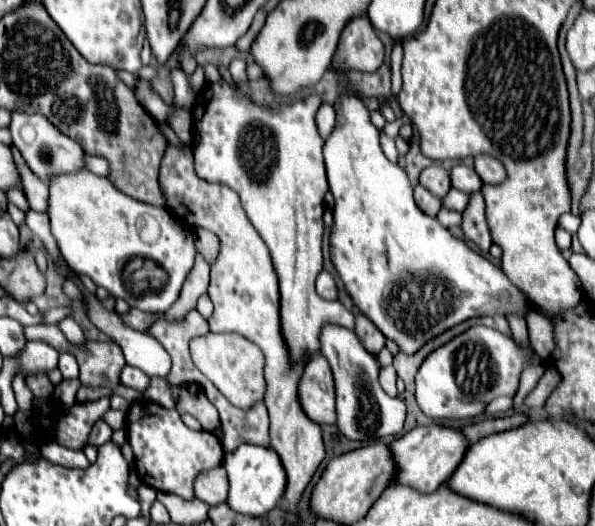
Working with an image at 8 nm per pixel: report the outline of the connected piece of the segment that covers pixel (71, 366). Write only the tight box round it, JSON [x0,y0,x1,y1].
[58,353,79,379]

